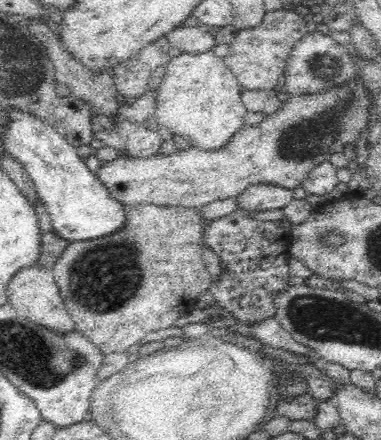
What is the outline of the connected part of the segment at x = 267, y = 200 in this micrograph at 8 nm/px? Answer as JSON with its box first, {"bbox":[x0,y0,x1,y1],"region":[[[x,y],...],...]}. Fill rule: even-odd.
{"bbox":[236,184,294,211],"region":[[[254,184],[236,195],[238,208],[248,211],[270,211],[288,205],[294,197],[292,190],[272,184]]]}

